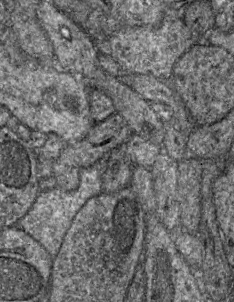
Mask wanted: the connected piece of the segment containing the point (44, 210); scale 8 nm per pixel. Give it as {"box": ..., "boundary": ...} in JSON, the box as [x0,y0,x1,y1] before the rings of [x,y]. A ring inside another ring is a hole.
{"box":[16,162,102,258],"boundary":[[[97,162],[90,167],[79,169],[79,186],[76,190],[67,192],[56,186],[49,191],[39,192],[27,214],[16,223],[16,226],[36,240],[54,258],[77,212],[90,198],[100,193],[102,193],[102,173],[100,163]]]}

